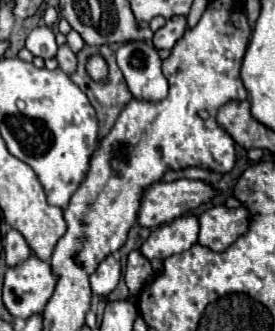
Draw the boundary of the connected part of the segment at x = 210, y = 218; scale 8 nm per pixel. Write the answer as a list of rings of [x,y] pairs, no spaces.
[[[223,204],[212,207],[198,217],[198,243],[210,247],[212,251],[224,251],[248,231],[250,221],[252,215],[244,207],[226,209]]]

